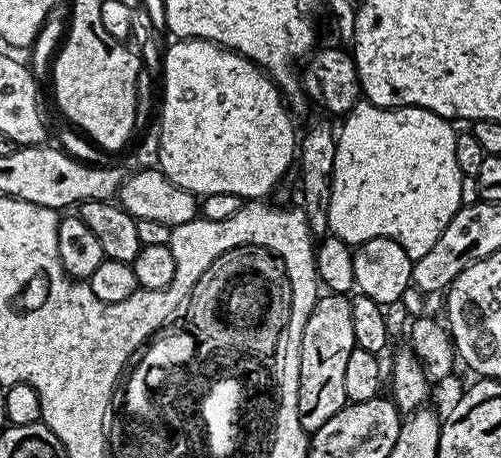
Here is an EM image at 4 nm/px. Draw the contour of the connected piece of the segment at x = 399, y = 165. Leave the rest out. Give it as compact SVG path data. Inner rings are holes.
M366 100L359 101L342 119L342 122L343 127L338 127L335 139L337 160L333 164L333 184L331 185L331 195L329 196L328 231L352 248L374 238L388 238L389 240L397 240L397 244L401 244L401 248L405 248L405 252L412 260L425 256L425 252L429 252L429 248L433 248L433 244L437 244L438 238L441 237L441 232L445 232L445 224L449 224L449 220L453 220L453 216L459 211L459 207L463 205L461 202L461 182L464 174L457 168L456 127L451 127L454 125L448 119L437 116L420 106L388 108L386 106L374 106Z

